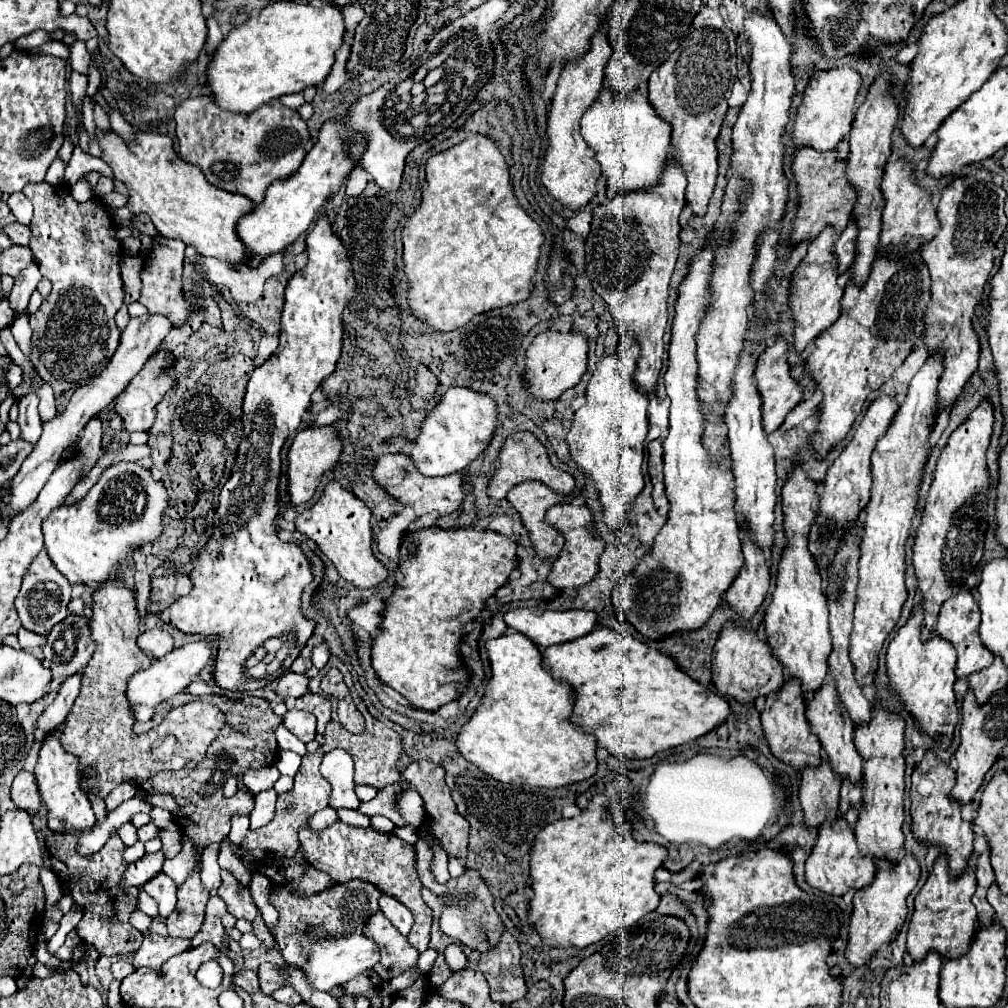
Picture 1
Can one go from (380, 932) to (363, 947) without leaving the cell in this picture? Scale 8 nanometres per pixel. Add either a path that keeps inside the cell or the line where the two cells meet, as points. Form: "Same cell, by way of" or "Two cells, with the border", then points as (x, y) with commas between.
Two cells, with the border (361, 931), (366, 937), (373, 939), (374, 943), (378, 944), (379, 961), (378, 963), (376, 963), (376, 965), (374, 965), (373, 970)

